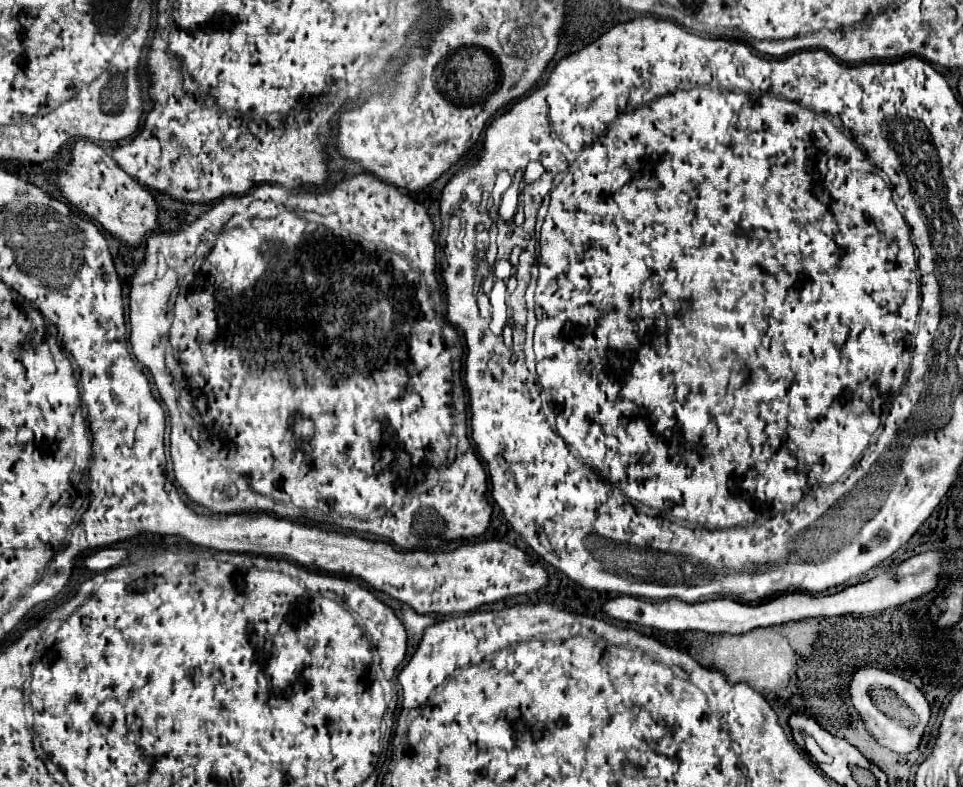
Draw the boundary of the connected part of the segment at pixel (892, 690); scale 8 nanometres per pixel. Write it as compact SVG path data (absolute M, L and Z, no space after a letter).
M867 666L855 672L853 680L849 682L849 694L853 700L855 710L863 718L869 734L885 748L897 752L897 754L909 754L919 748L923 740L925 726L931 716L931 708L927 698L921 694L921 690L887 670L879 670L875 666Z

